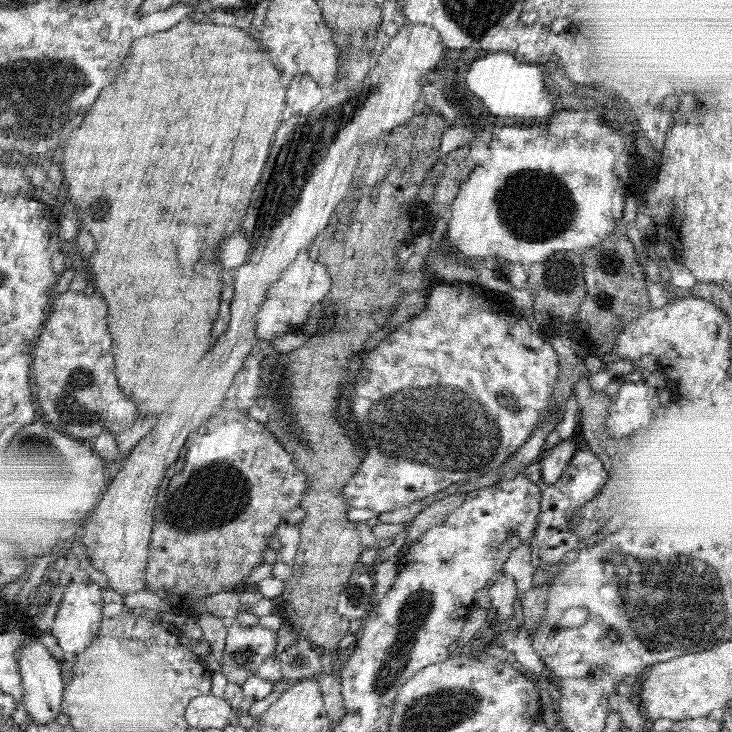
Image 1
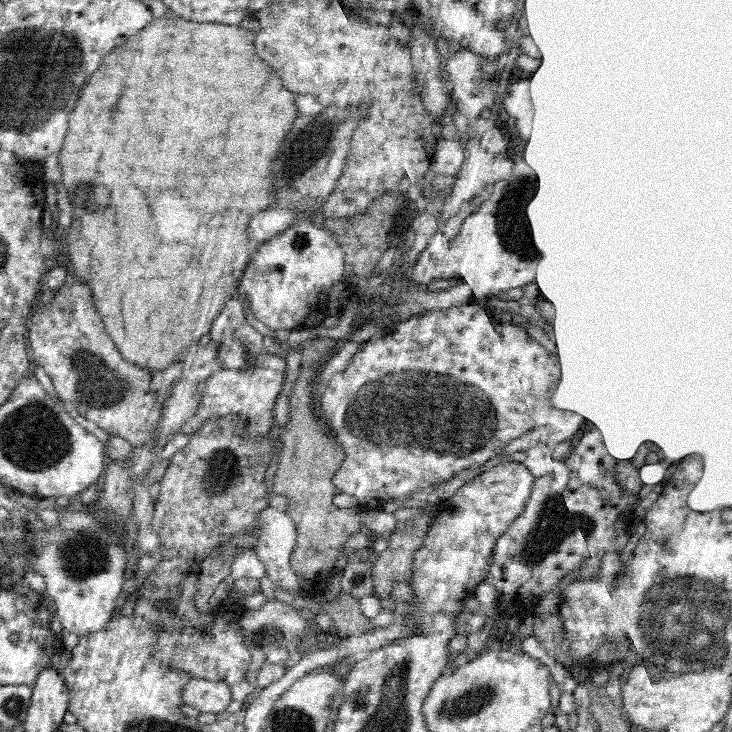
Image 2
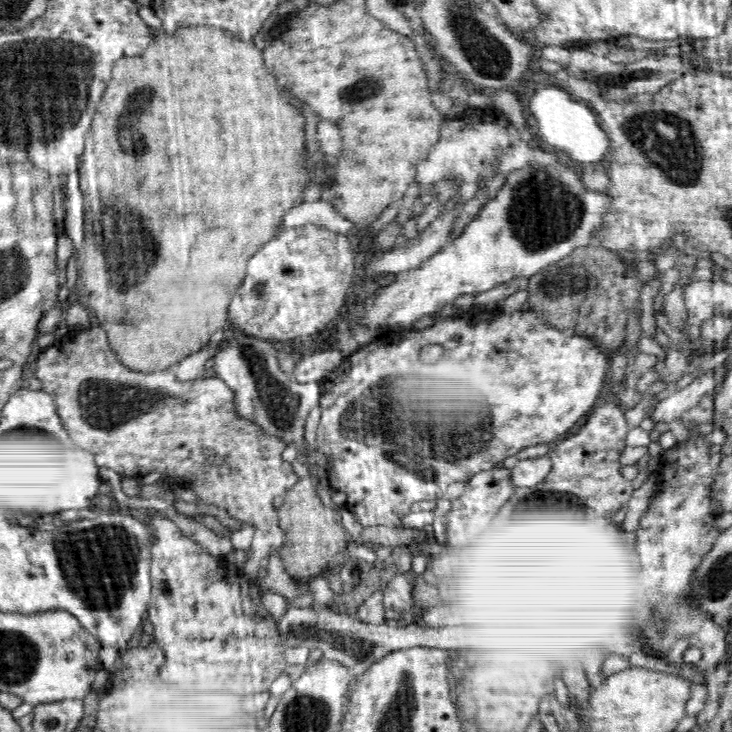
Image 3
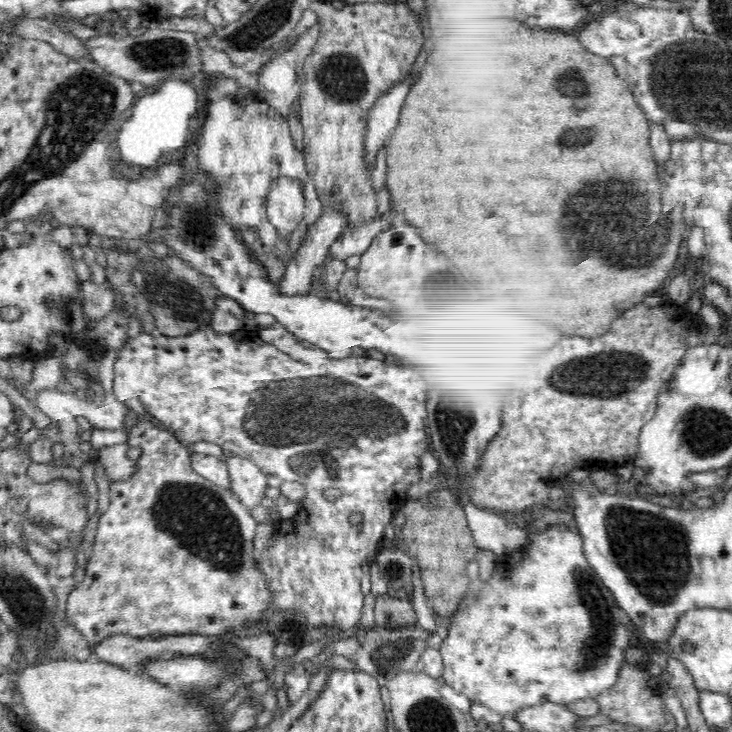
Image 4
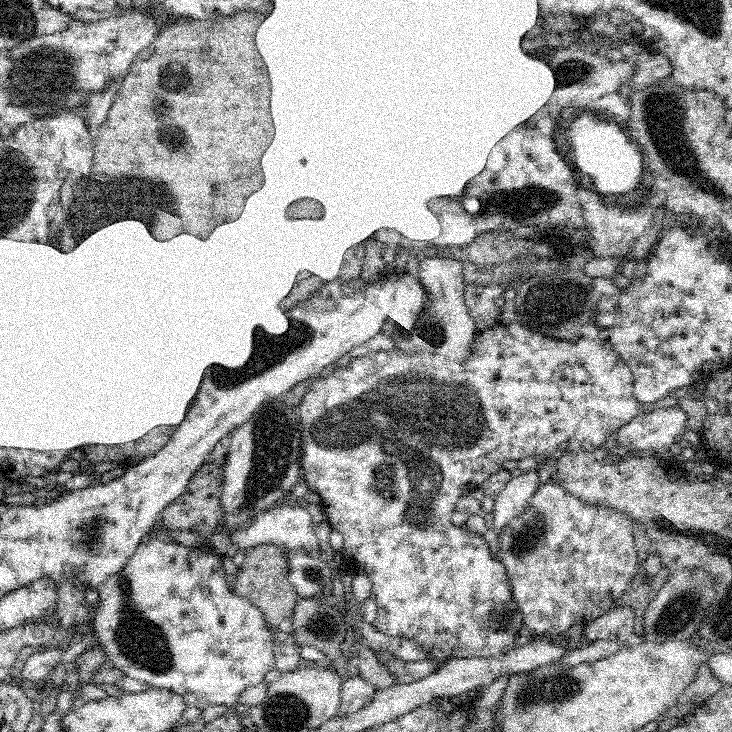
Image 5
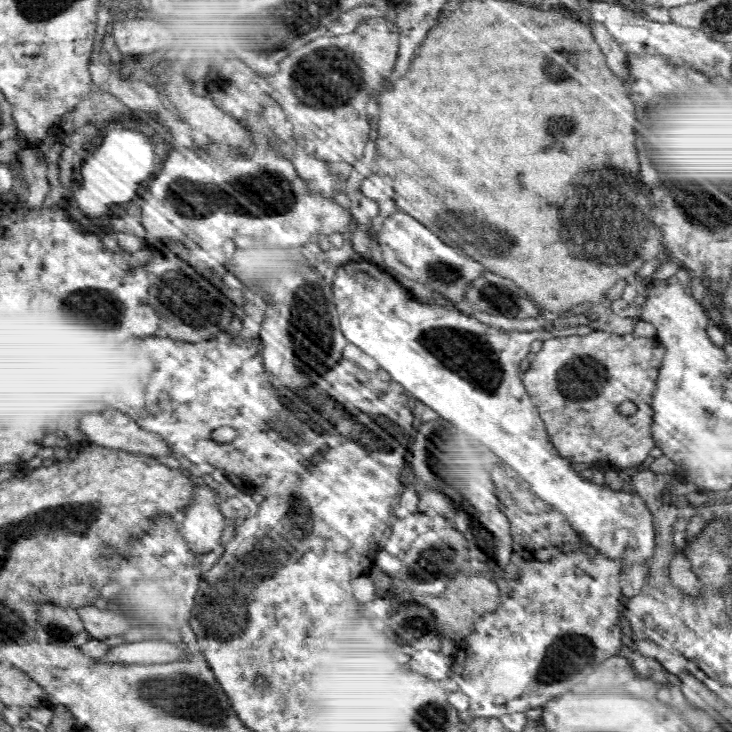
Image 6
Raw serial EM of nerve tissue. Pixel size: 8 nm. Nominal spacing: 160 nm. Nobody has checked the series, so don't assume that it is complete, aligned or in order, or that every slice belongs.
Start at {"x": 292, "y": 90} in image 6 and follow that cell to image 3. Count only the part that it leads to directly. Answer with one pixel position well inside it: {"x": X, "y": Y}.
{"x": 335, "y": 59}

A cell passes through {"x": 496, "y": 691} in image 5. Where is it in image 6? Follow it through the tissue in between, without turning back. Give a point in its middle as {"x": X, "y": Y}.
{"x": 280, "y": 604}

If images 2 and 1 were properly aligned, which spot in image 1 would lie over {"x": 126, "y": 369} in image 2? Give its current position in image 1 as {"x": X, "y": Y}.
{"x": 130, "y": 387}

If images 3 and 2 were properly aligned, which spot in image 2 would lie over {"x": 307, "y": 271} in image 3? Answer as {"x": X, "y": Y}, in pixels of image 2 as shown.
{"x": 305, "y": 262}

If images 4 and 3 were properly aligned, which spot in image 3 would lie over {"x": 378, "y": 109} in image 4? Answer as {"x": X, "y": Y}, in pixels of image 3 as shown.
{"x": 335, "y": 113}

